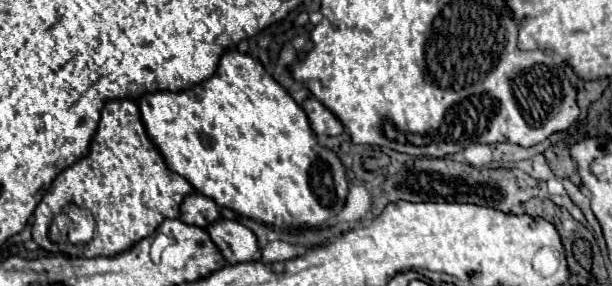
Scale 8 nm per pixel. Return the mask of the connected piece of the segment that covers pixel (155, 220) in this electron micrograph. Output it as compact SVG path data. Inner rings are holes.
M112 100L102 110L90 154L62 170L36 206L32 238L42 250L52 254L64 252L68 256L112 258L142 238L152 236L166 218L180 218L180 206L188 194L194 194L192 184L166 166L160 150L146 134L138 104L134 100ZM66 204L76 204L92 212L96 234L88 244L68 244L66 248L66 244L62 246L48 238L48 226L54 214Z

